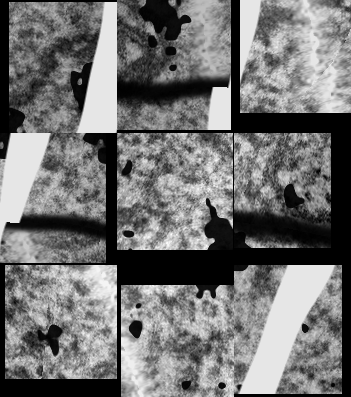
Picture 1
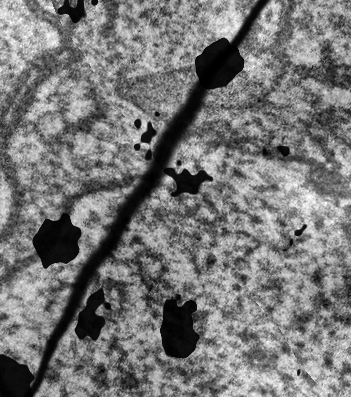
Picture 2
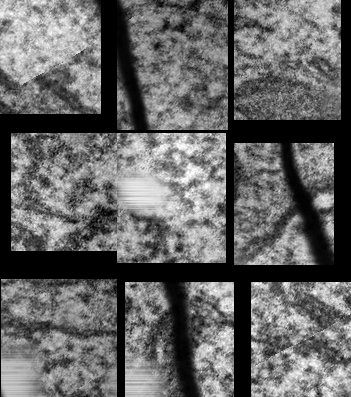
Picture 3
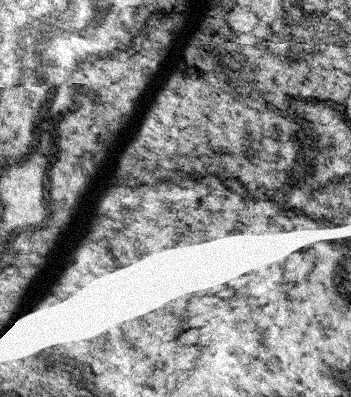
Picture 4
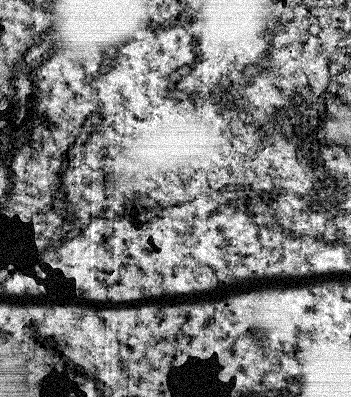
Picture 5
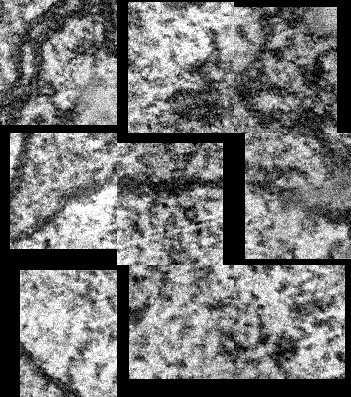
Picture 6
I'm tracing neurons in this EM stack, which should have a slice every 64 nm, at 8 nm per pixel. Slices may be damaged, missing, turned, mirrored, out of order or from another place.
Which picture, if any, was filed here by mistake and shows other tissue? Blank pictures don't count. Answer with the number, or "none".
none

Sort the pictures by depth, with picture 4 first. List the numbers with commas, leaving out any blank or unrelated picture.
4, 5, 6, 3, 1, 2

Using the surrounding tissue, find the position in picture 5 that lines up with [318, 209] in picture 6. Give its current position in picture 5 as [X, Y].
[317, 230]

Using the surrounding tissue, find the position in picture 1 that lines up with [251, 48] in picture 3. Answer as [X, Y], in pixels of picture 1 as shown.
[43, 207]

